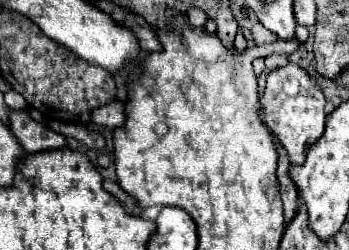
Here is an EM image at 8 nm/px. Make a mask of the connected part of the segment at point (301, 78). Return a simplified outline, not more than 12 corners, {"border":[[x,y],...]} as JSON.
{"border":[[305,69],[267,75],[263,121],[301,165],[323,135],[325,97]]}

